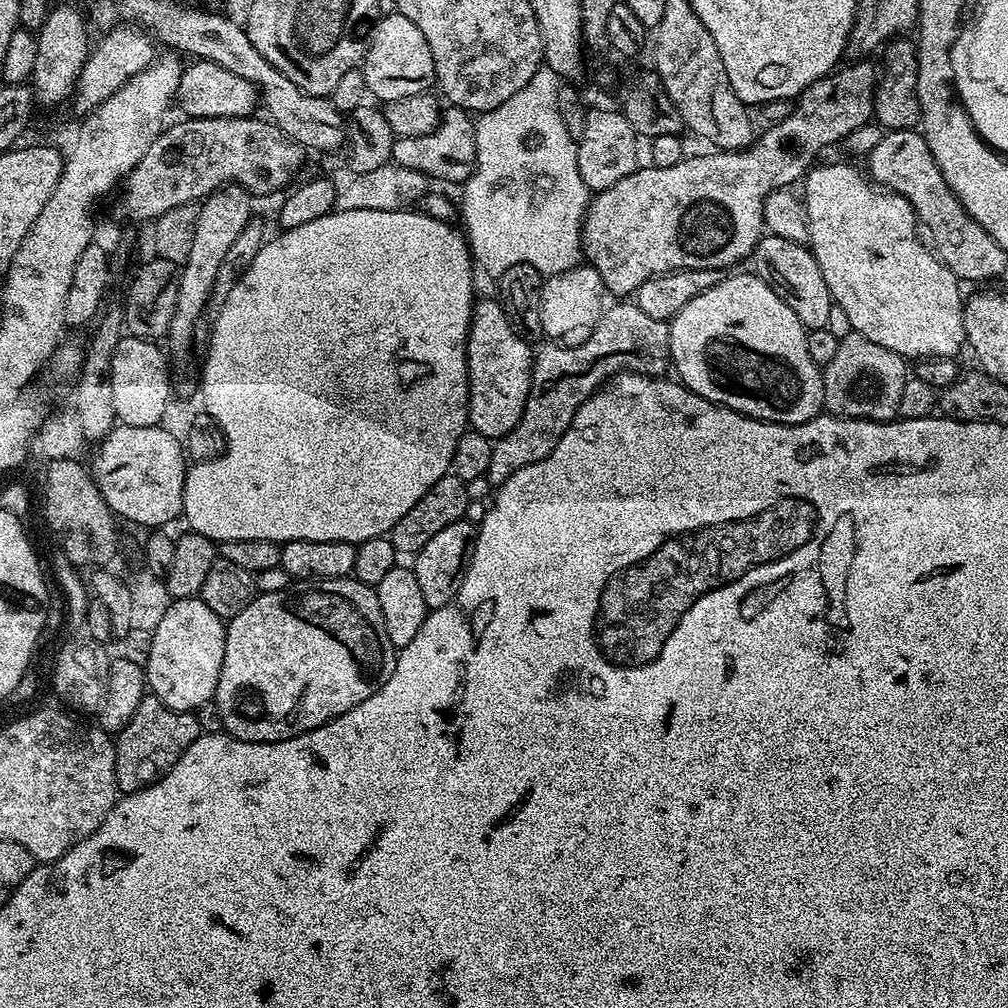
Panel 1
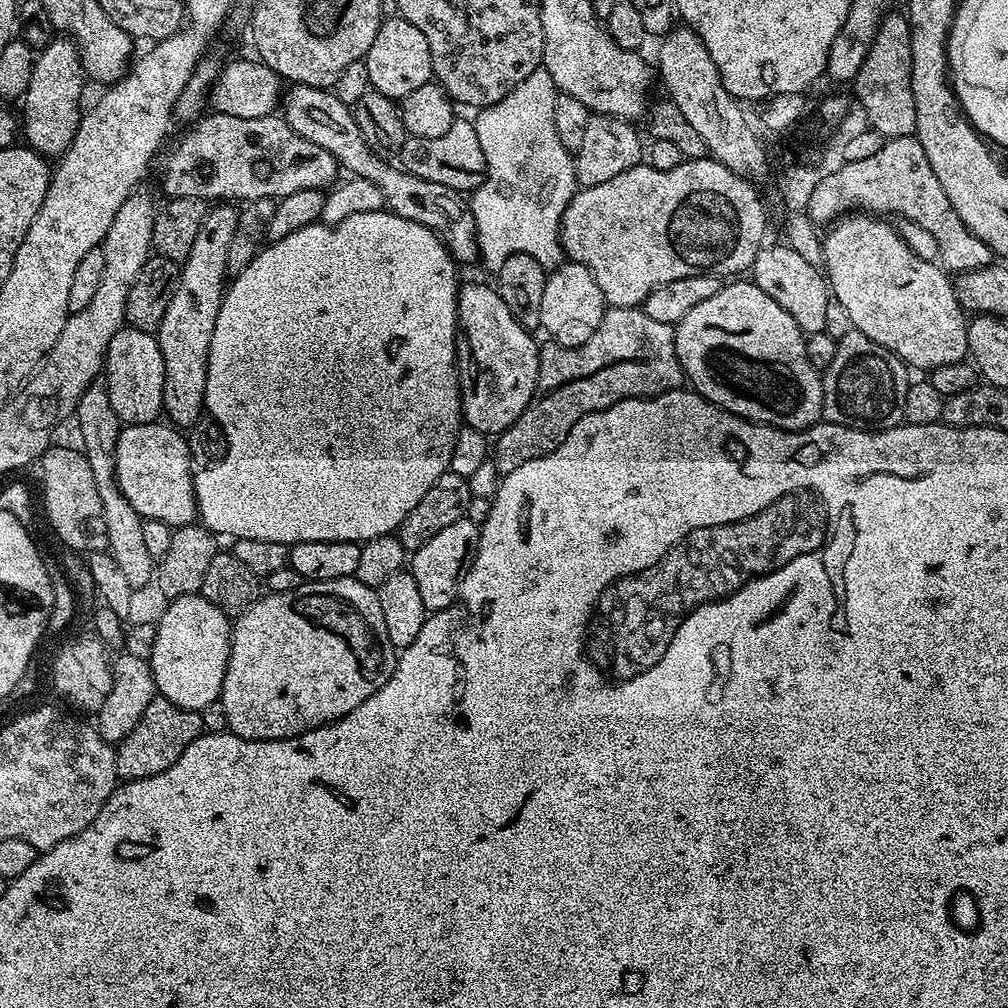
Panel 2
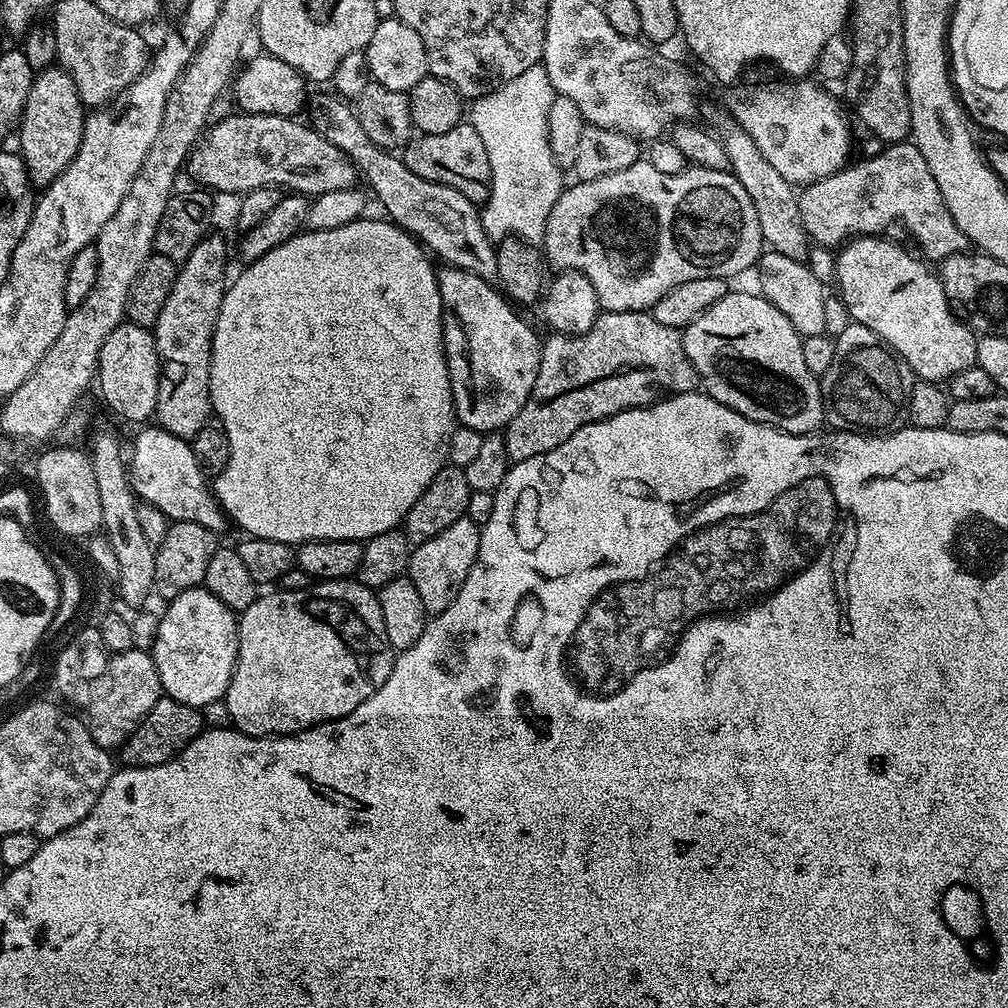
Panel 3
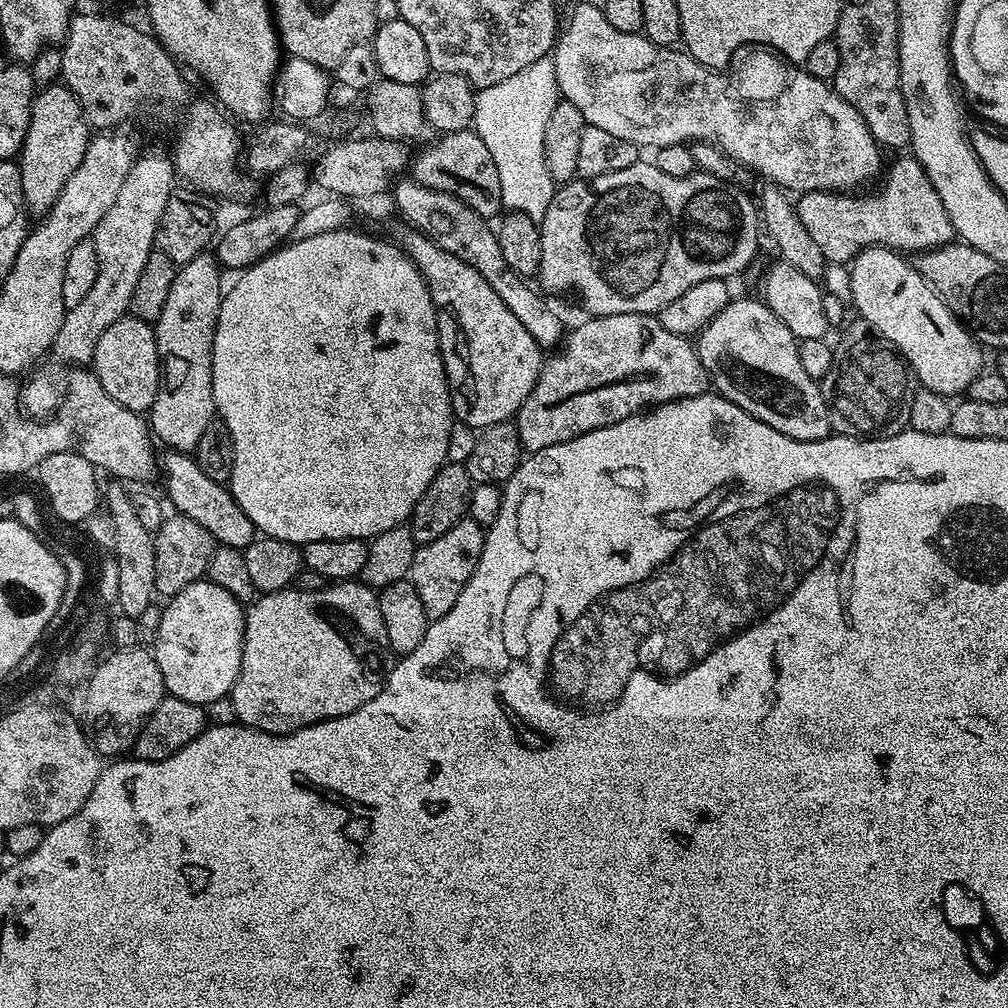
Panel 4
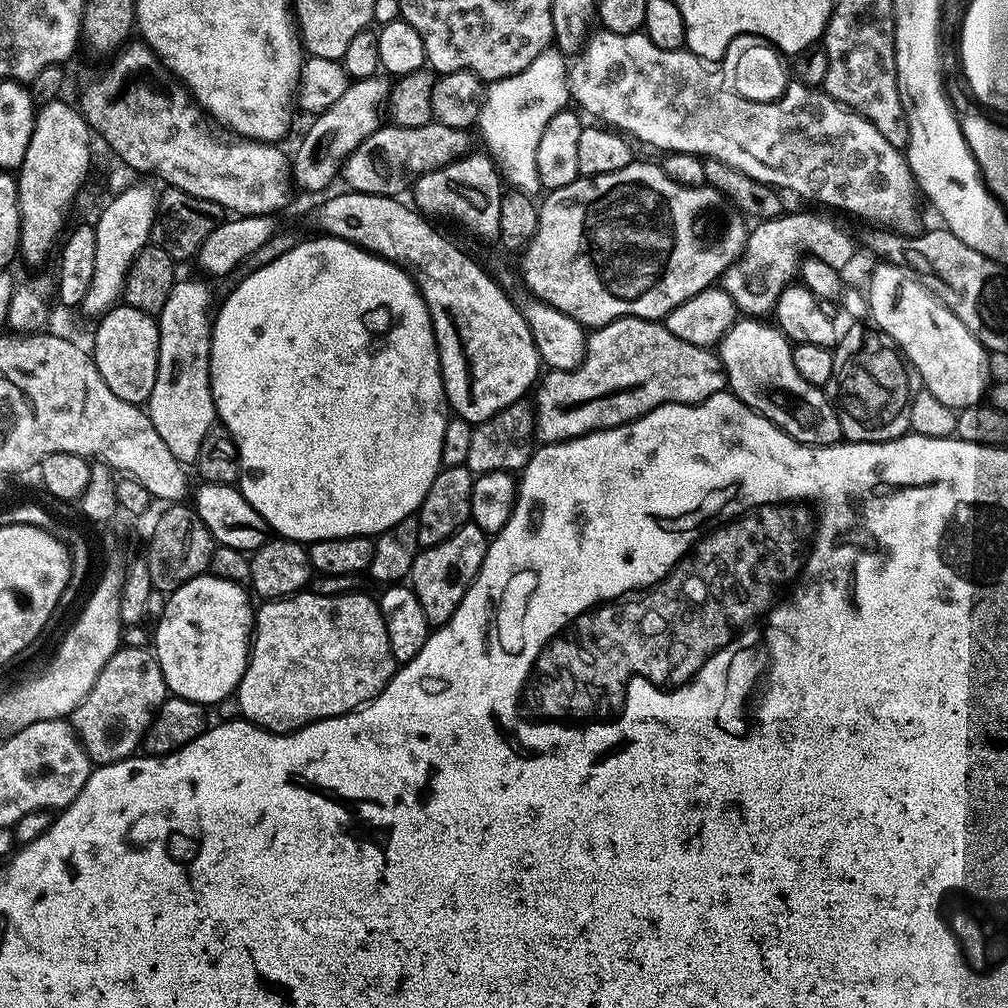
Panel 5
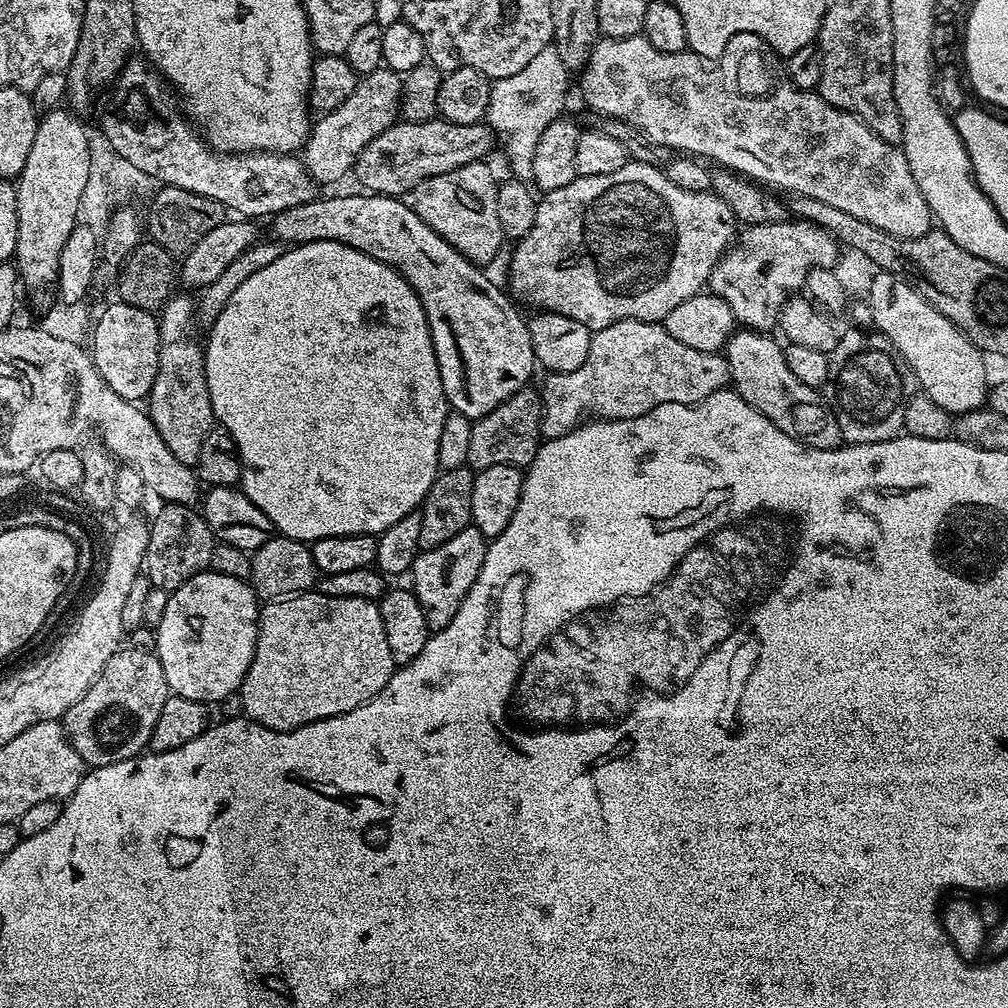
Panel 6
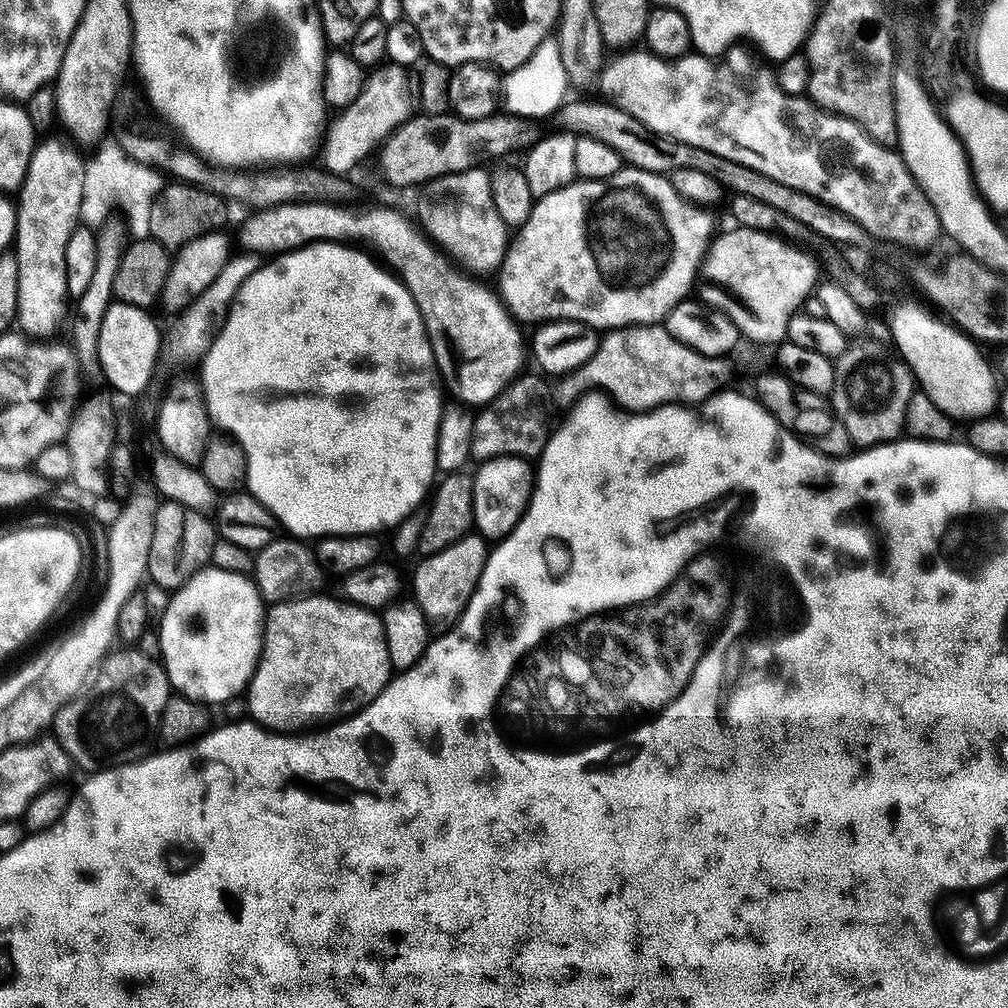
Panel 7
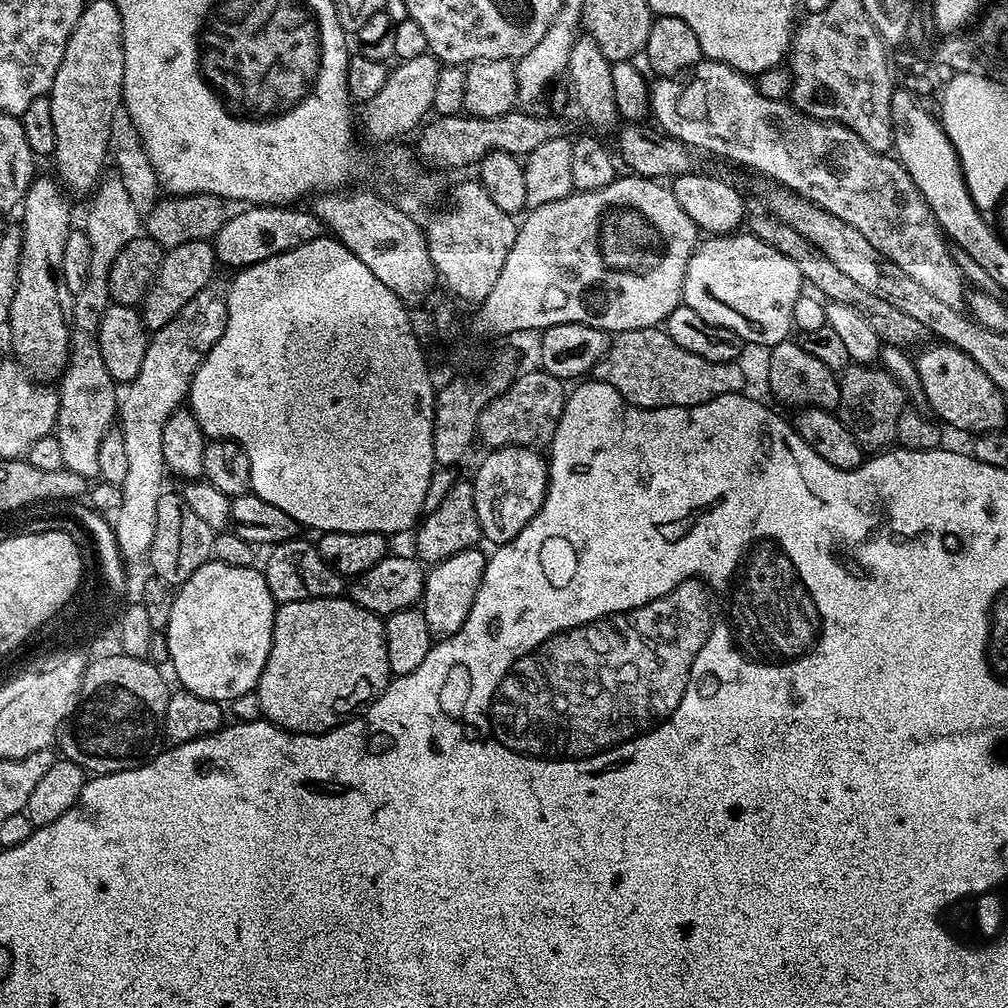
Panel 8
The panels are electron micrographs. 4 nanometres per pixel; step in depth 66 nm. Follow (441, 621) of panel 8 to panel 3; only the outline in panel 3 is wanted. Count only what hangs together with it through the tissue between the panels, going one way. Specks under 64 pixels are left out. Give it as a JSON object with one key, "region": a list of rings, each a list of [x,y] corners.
{"region":[[[465,514],[458,518],[458,522],[446,526],[442,534],[434,534],[430,542],[422,542],[411,549],[408,562],[407,577],[414,582],[418,595],[422,597],[422,606],[425,612],[435,614],[445,612],[458,598],[462,586],[466,582],[466,574],[474,566],[480,549],[481,525]]]}

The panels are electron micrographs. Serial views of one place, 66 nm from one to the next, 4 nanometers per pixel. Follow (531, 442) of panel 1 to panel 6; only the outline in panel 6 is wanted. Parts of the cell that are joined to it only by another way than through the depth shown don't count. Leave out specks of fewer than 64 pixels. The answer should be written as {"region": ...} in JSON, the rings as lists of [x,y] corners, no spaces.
{"region":[[[619,320],[599,329],[590,342],[586,362],[573,372],[553,372],[542,387],[542,411],[540,431],[548,440],[565,436],[585,419],[584,411],[593,408],[605,420],[629,420],[644,416],[663,404],[701,404],[715,392],[723,392],[729,387],[730,373],[727,359],[720,352],[693,350],[670,338],[663,323],[650,320]]]}

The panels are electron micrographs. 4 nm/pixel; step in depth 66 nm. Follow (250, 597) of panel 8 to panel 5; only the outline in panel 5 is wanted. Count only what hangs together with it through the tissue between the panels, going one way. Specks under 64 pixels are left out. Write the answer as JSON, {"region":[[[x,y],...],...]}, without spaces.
{"region":[[[211,574],[195,576],[164,601],[164,612],[155,621],[154,655],[160,664],[169,693],[195,704],[215,706],[222,698],[233,695],[248,665],[248,654],[254,627],[254,604],[248,601],[250,592],[243,584],[235,584]]]}

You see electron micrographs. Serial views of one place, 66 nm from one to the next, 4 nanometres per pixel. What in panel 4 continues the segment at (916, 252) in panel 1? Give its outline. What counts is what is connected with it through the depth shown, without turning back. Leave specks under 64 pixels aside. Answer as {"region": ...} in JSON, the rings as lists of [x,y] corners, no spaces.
{"region":[[[883,246],[865,248],[859,256],[852,257],[851,307],[860,311],[859,319],[873,333],[881,332],[885,336],[883,339],[894,346],[911,375],[915,379],[917,376],[923,387],[947,398],[959,397],[967,393],[968,384],[974,382],[976,375],[985,367],[985,353],[971,332],[922,278],[919,270],[903,259],[907,260],[899,251]]]}

